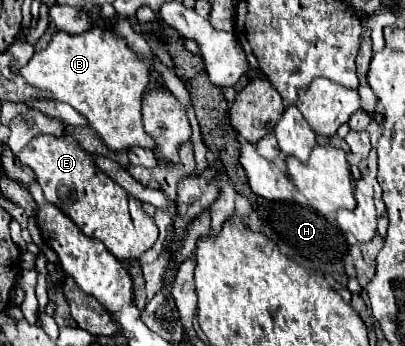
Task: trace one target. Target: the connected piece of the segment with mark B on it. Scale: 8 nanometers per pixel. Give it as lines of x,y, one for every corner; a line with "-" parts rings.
91,28
85,34
57,32
49,46
35,52
27,66
21,68
21,76
31,86
53,92
55,100
67,102
81,112
111,150
133,146
155,150
157,142
149,138
141,122
141,100
149,84
151,68
151,58
133,52
121,34
109,28

